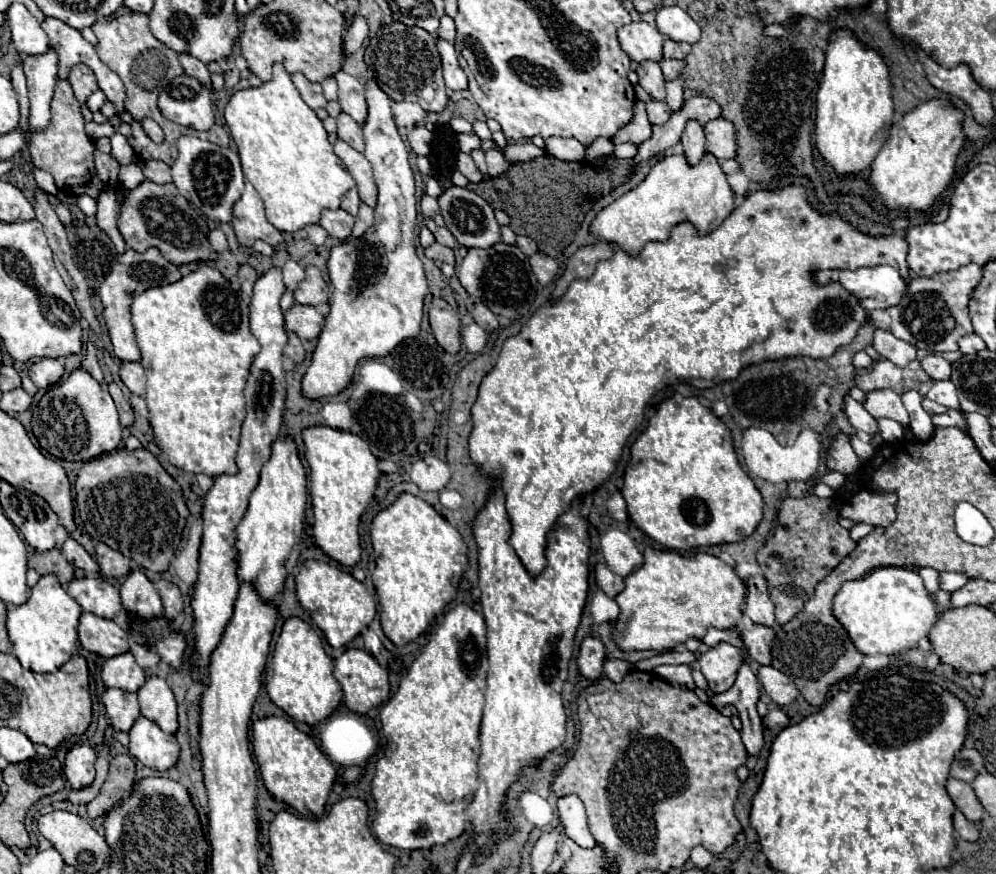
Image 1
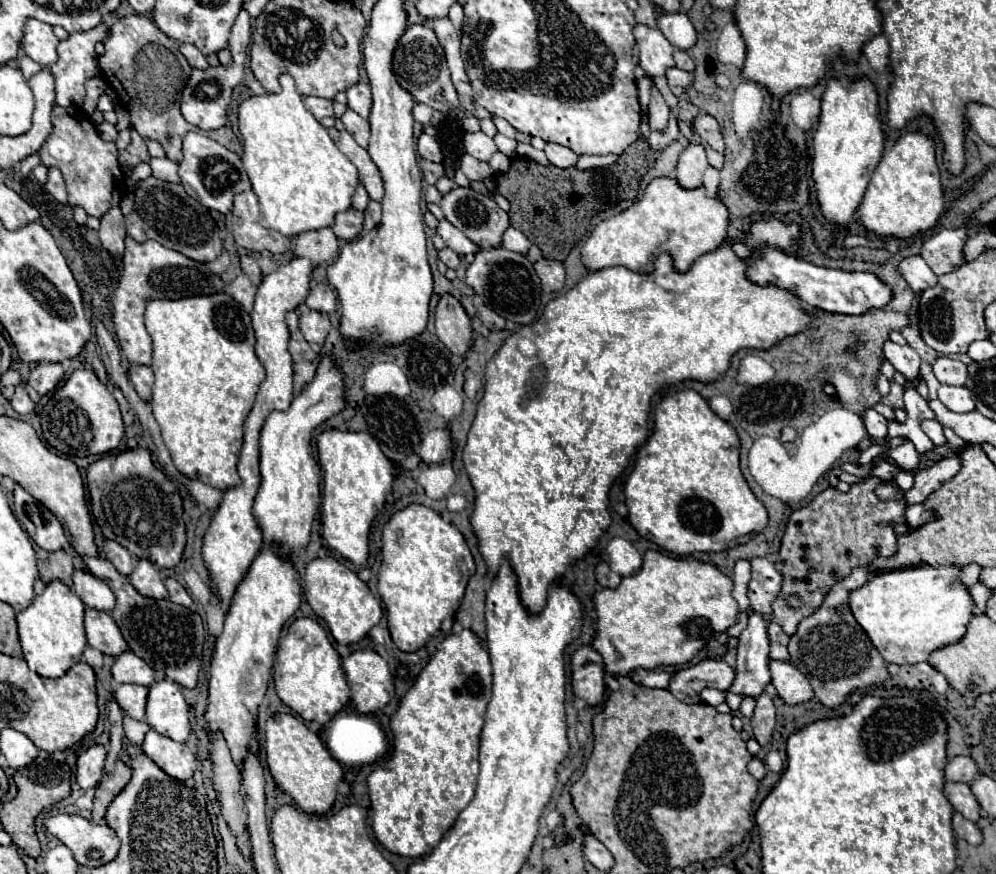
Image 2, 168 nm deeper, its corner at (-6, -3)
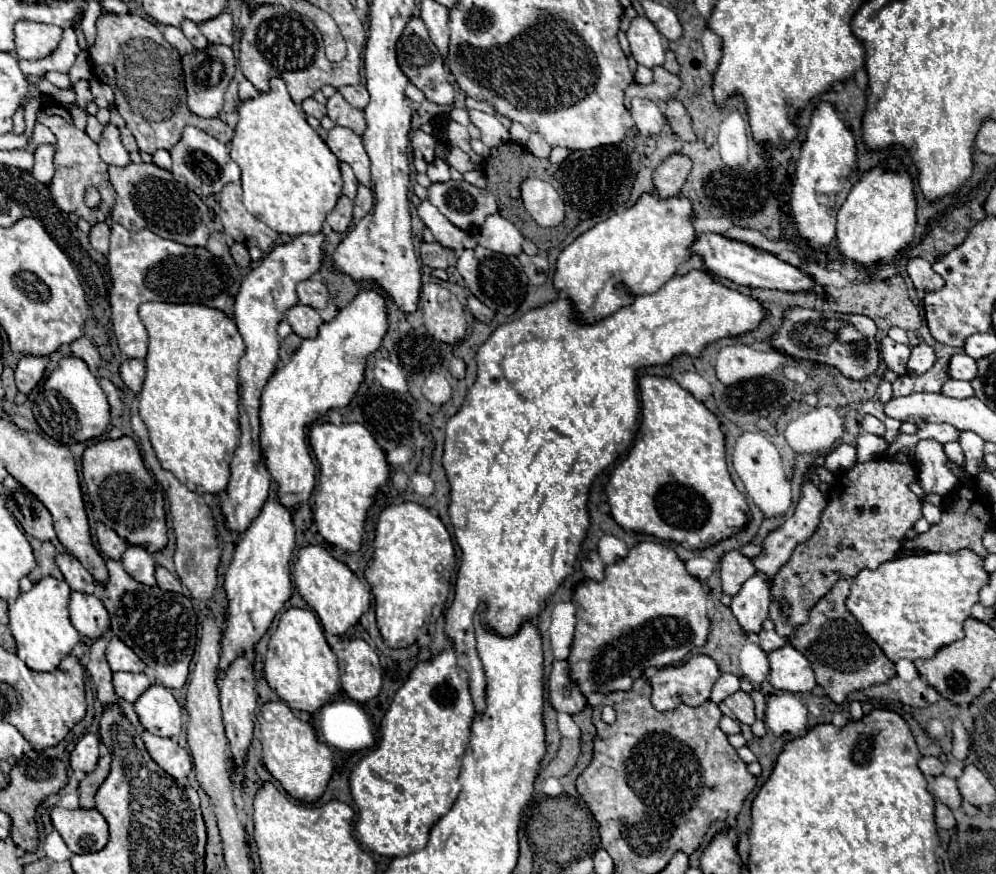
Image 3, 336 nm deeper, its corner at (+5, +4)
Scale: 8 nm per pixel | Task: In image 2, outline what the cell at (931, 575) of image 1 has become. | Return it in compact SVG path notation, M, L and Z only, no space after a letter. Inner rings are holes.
M969 564L969 566L963 566L961 568L961 572L959 572L959 580L963 582L963 584L975 584L977 580L979 580L979 566L977 564Z

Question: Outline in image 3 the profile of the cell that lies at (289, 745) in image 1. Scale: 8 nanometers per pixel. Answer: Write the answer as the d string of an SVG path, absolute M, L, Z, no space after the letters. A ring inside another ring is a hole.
M284 701L264 703L260 709L262 761L280 785L298 801L314 803L324 793L334 771L334 755L328 745L318 743L310 723L298 719Z

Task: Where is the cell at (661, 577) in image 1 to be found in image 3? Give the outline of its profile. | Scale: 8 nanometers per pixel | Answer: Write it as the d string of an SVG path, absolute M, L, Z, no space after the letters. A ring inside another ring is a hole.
M654 541L634 545L626 559L606 567L604 581L584 579L574 591L572 601L576 605L576 631L570 657L566 659L570 679L578 685L584 697L590 693L608 695L614 691L628 691L632 683L642 677L646 667L668 667L680 663L690 649L702 647L708 637L708 595L710 593L702 587L702 583L688 575L684 561L678 559L674 549Z

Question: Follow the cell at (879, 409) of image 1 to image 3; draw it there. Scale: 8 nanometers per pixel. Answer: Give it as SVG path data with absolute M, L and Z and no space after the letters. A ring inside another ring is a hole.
M932 423L932 425L918 425L918 437L920 439L936 439L940 443L958 441L960 429L948 425L948 423Z

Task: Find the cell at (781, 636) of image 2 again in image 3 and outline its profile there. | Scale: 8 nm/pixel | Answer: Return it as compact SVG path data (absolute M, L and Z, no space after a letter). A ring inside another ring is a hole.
M766 619L766 621L762 623L762 631L758 633L758 637L760 637L760 647L762 647L766 653L770 653L770 651L780 649L780 647L786 645L786 639L782 639L782 637L776 633L774 623L772 623L770 619Z

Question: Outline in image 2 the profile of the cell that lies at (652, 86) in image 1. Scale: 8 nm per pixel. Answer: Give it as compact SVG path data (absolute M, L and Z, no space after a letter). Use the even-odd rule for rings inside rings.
M653 86L651 102L649 102L649 126L651 126L651 130L665 130L667 118L669 118L669 106L663 100L659 88Z

